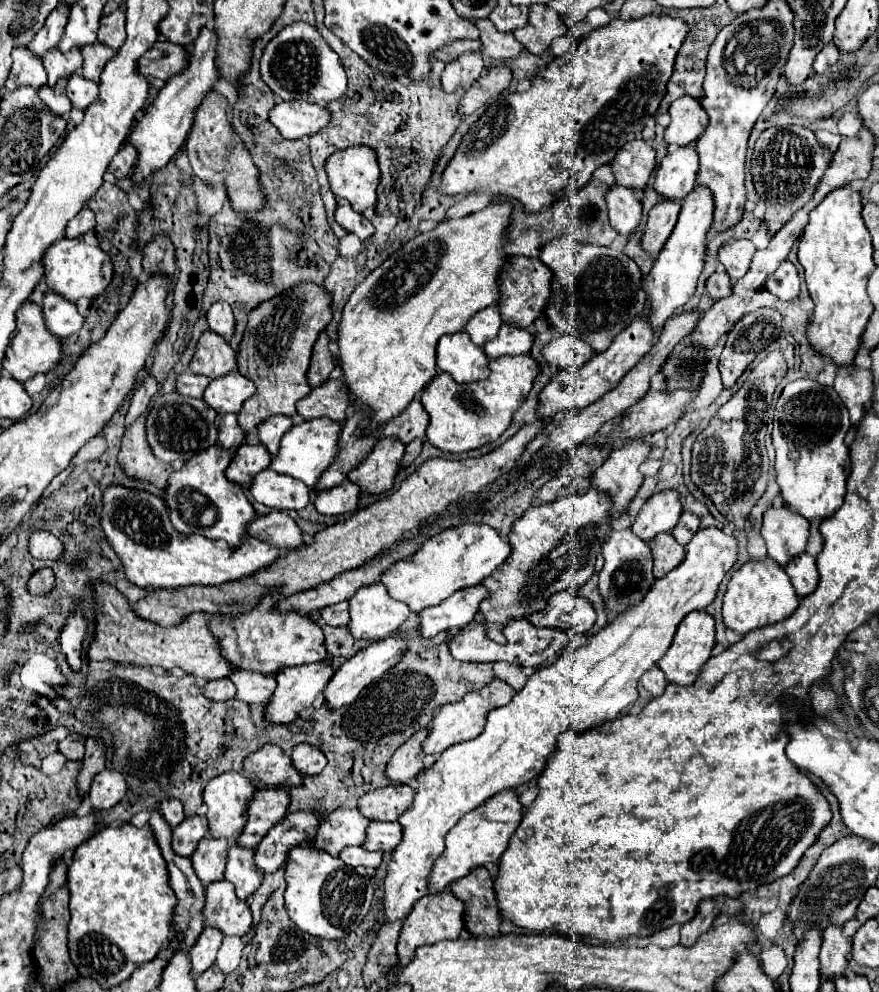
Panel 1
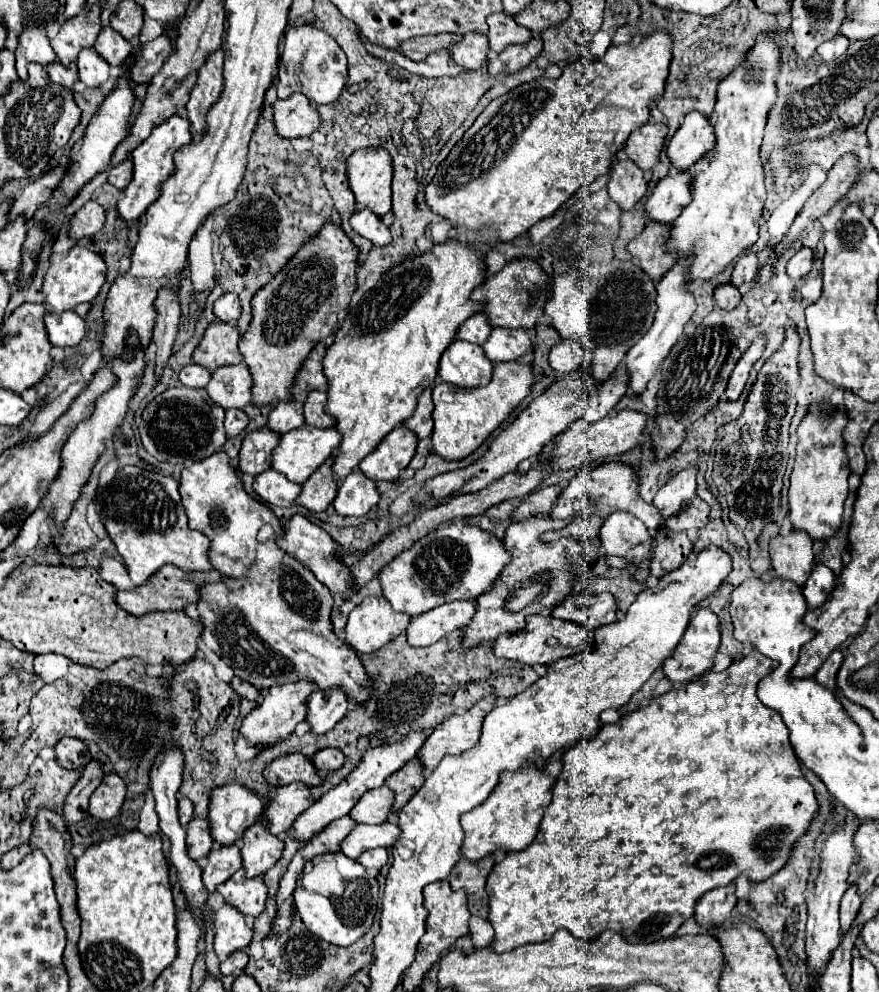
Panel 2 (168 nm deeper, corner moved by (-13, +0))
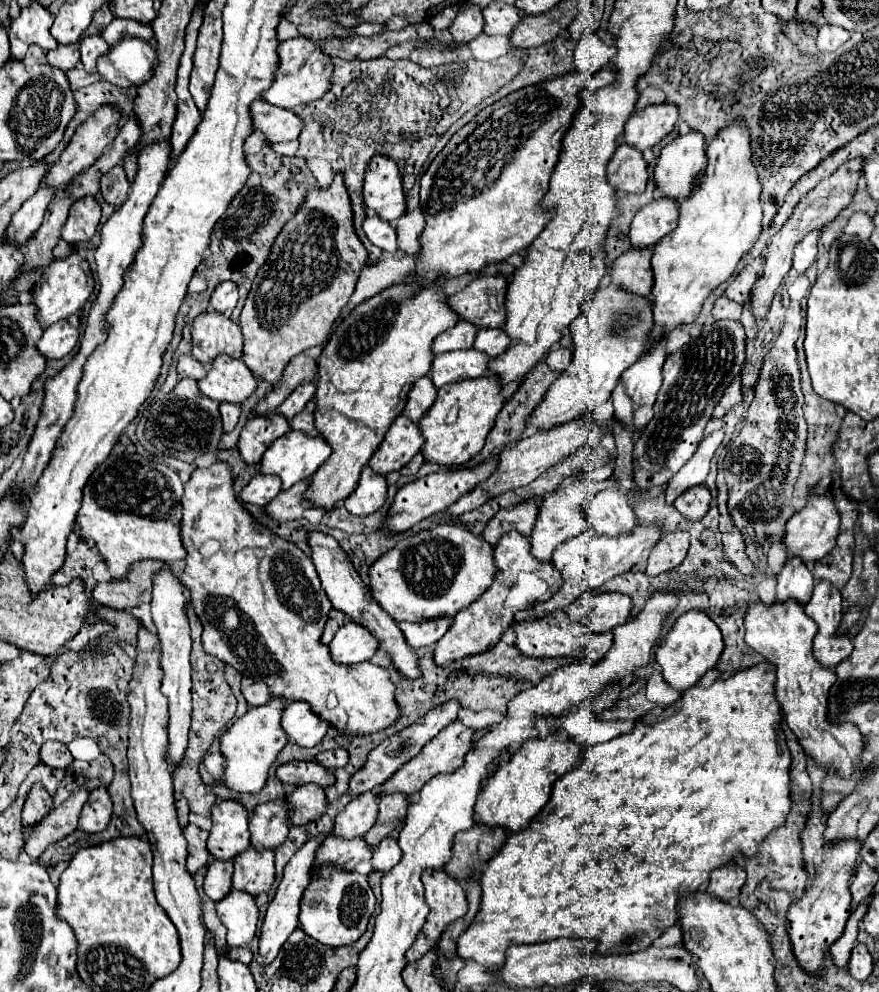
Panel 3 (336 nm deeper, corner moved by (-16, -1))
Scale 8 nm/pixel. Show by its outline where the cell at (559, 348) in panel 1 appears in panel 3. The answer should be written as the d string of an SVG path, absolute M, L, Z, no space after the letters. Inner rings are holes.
M556 347L546 357L546 365L556 373L562 373L570 365L570 361L572 361L572 351L568 347Z

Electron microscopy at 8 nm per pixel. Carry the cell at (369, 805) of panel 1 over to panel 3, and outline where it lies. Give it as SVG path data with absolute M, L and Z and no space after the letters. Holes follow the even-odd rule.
M368 791L354 797L342 813L338 813L332 833L338 837L358 837L364 835L378 817L378 791Z

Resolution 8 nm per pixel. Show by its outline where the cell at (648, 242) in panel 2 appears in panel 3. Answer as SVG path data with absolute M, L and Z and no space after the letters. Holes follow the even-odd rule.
M628 249L612 267L612 283L632 293L650 297L652 293L652 249Z

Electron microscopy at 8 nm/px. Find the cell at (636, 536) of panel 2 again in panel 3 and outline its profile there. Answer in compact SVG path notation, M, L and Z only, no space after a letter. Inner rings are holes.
M608 489L594 495L586 505L586 515L592 529L598 535L624 535L632 533L638 525L638 517L626 501L626 495L618 489Z

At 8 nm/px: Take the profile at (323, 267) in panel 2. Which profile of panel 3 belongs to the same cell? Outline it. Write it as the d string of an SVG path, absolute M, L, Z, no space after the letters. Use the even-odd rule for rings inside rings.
M338 173L330 189L308 193L300 211L276 237L272 255L258 271L240 315L244 363L262 381L276 385L288 361L328 339L332 323L350 301L368 251L352 227L350 197Z

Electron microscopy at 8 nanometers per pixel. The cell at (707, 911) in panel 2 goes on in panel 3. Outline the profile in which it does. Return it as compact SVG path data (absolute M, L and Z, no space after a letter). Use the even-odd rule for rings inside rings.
M730 863L724 869L716 869L710 875L706 893L730 903L732 899L740 897L740 889L742 889L744 881L746 881L746 873L740 867L740 863Z

